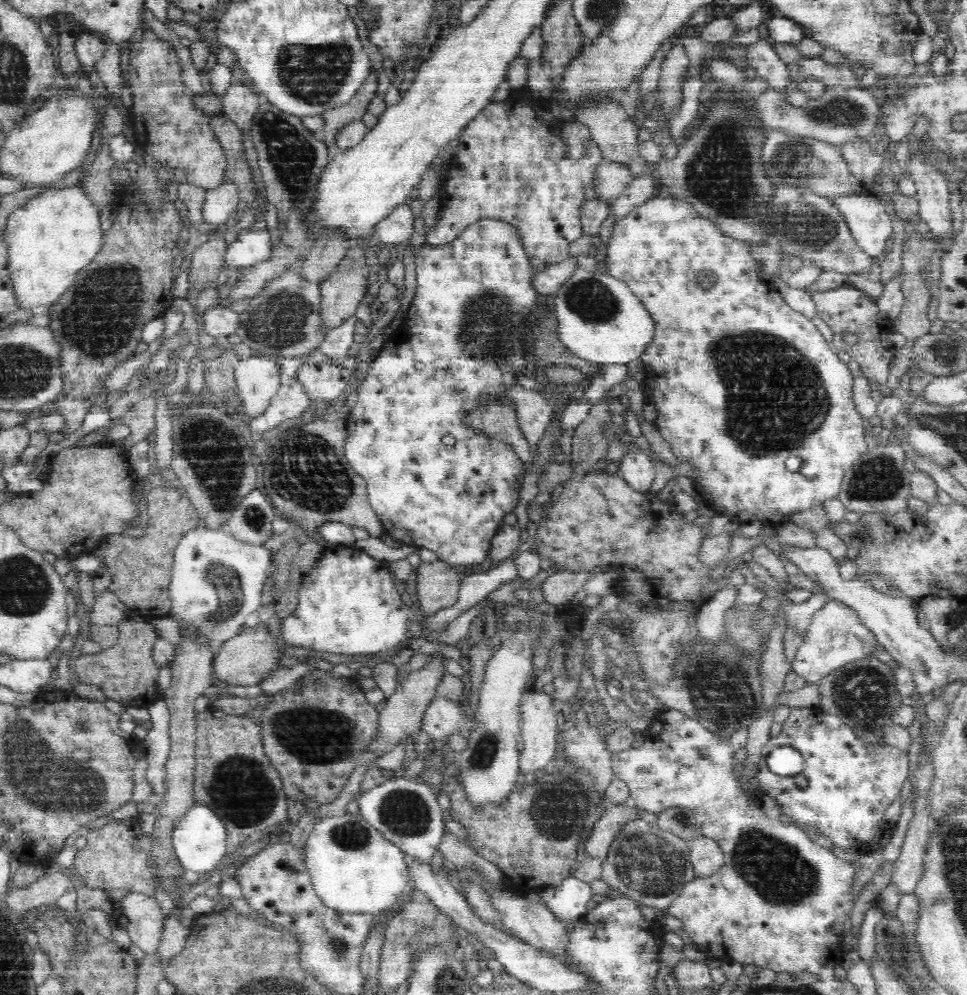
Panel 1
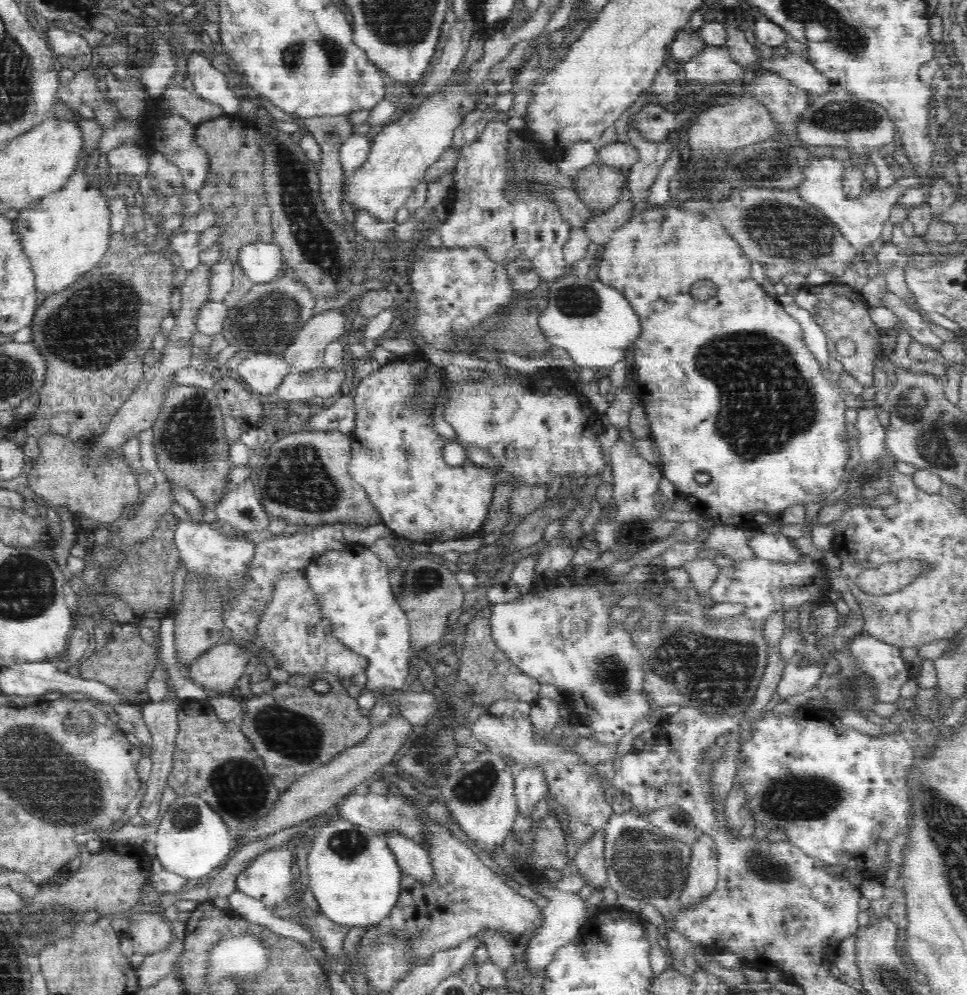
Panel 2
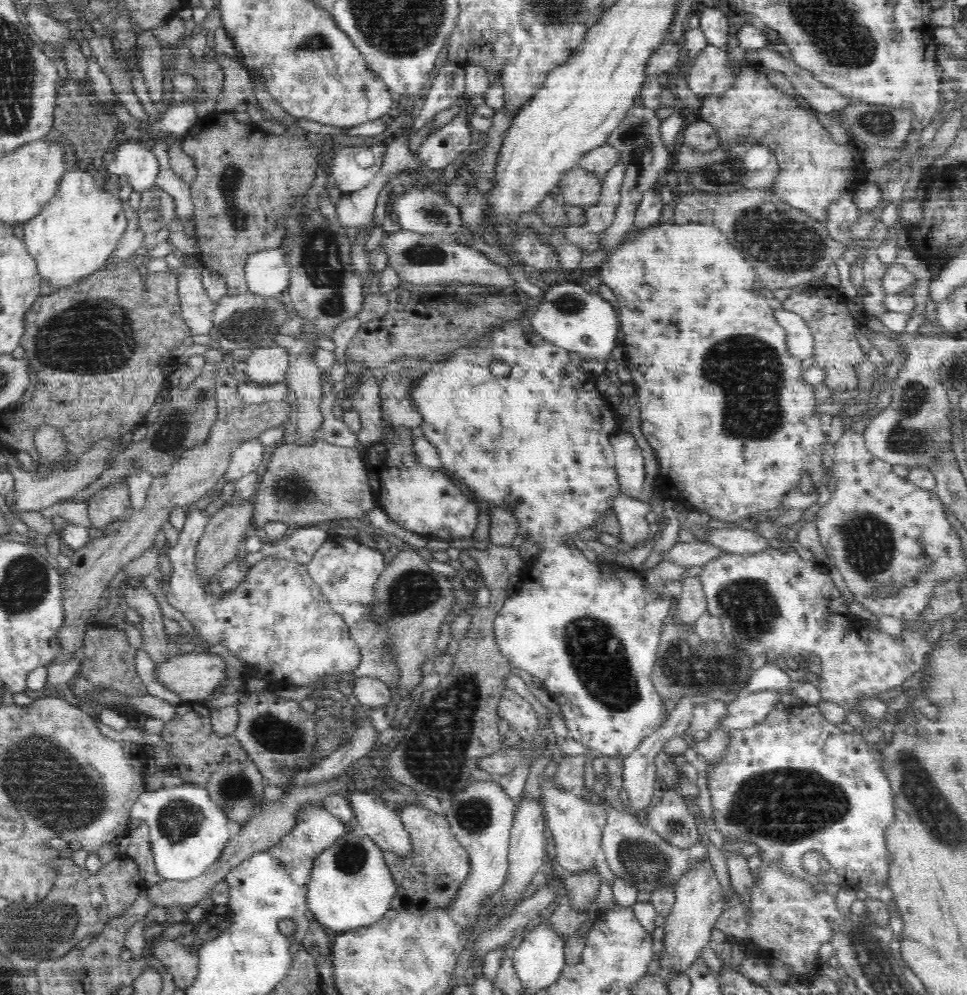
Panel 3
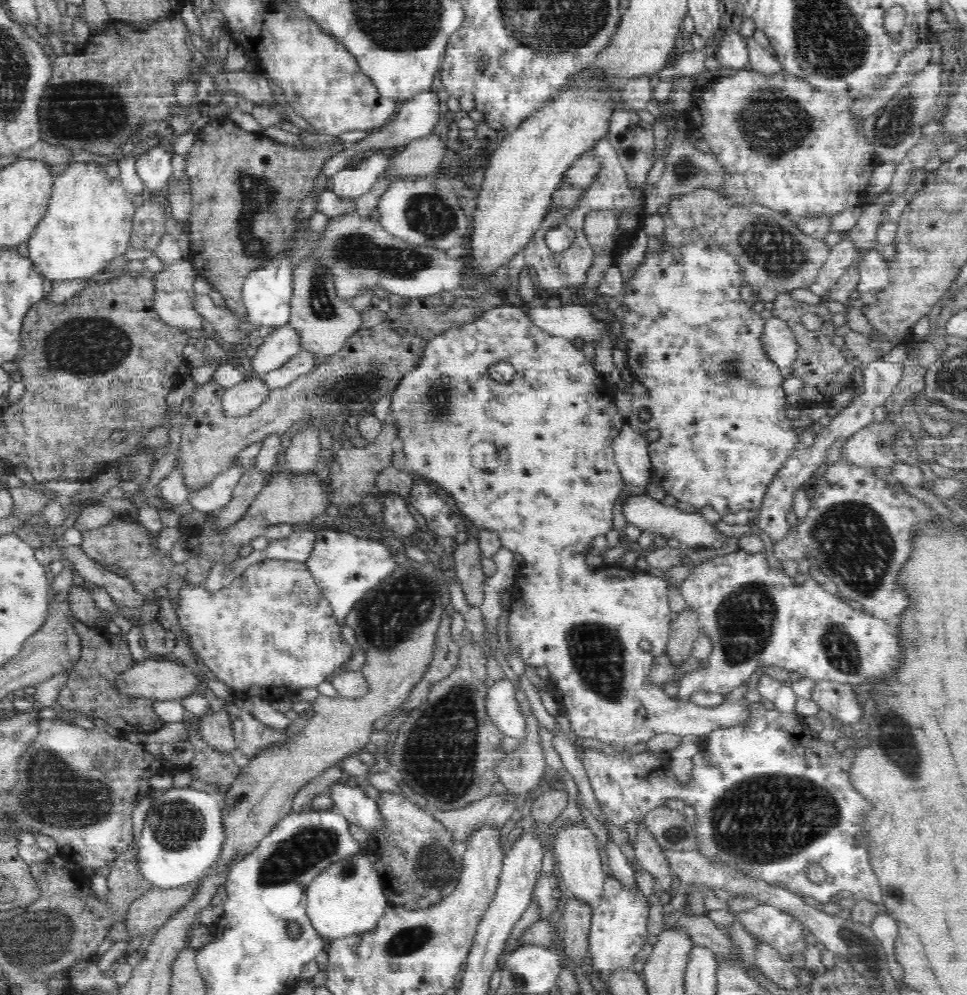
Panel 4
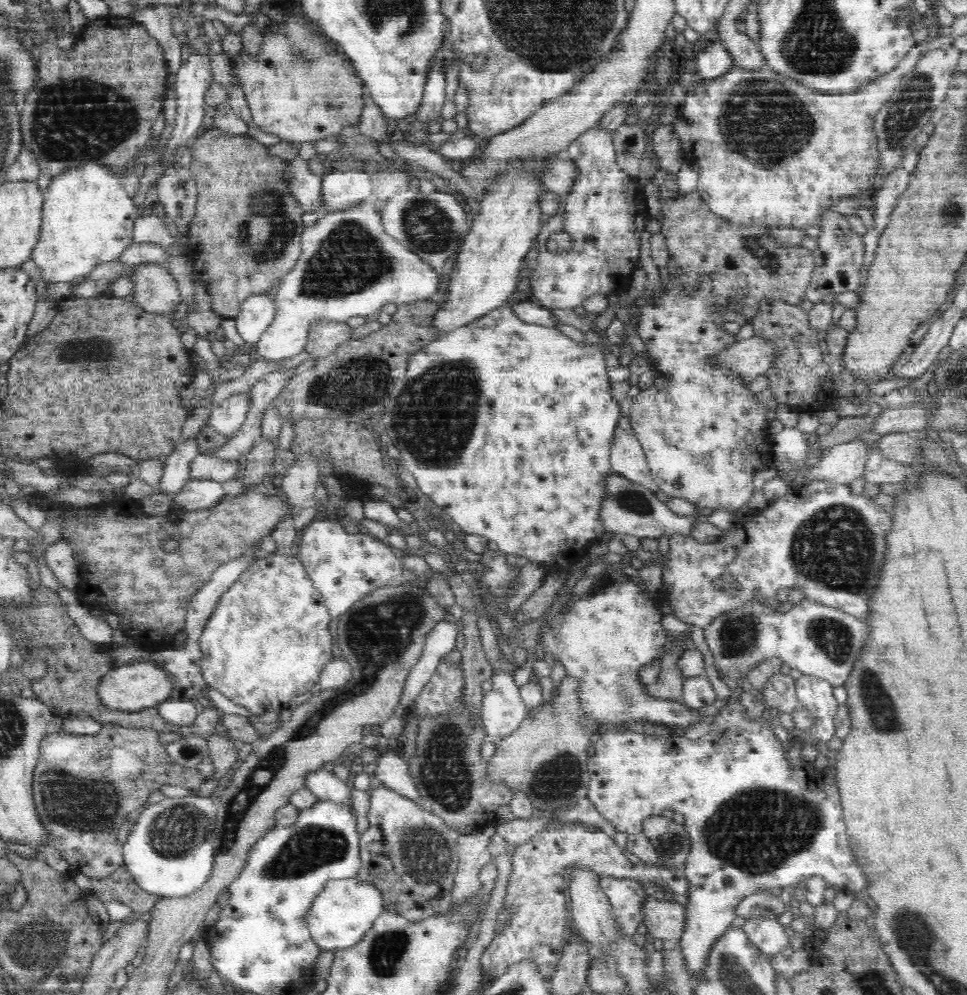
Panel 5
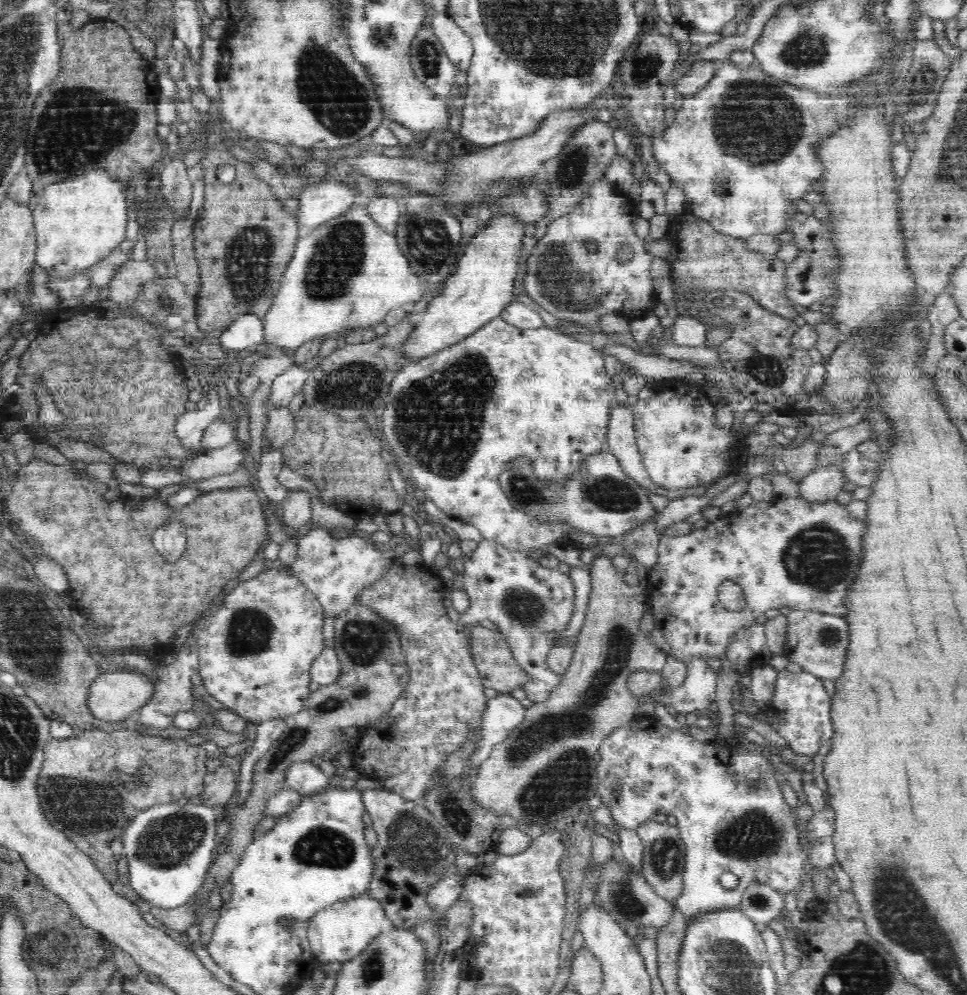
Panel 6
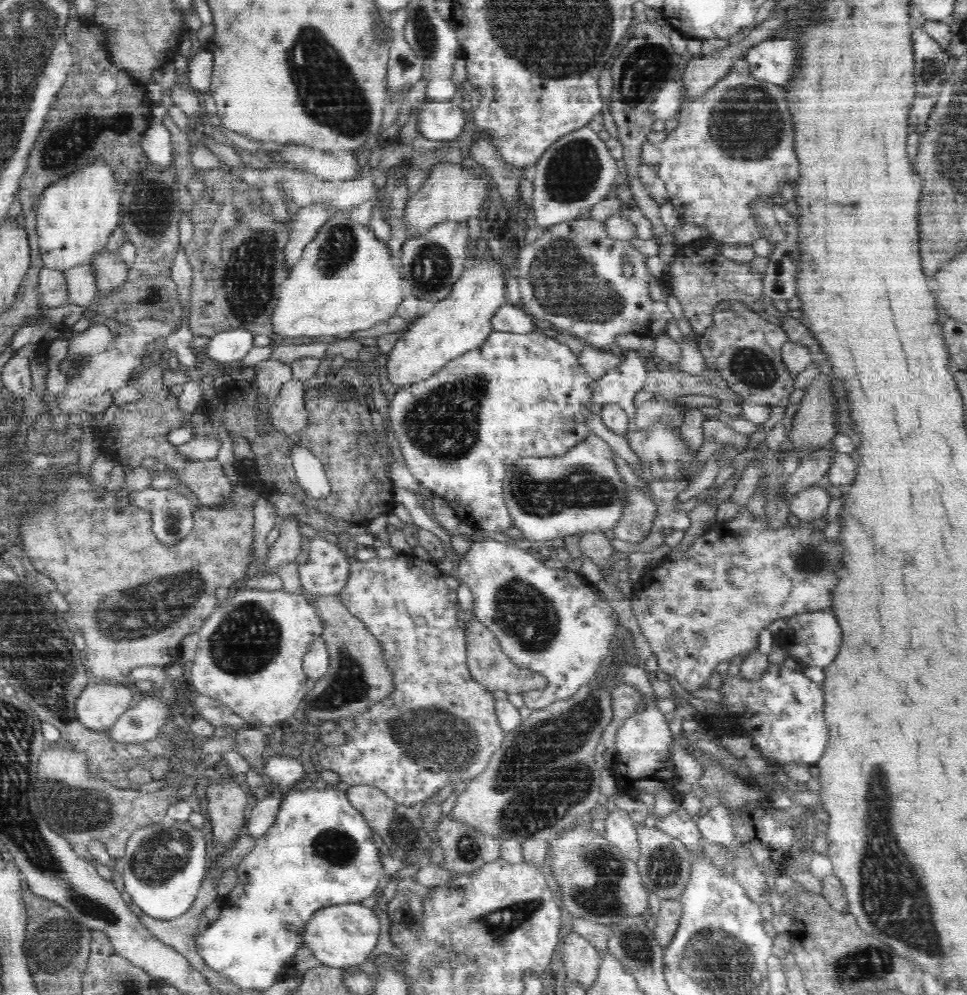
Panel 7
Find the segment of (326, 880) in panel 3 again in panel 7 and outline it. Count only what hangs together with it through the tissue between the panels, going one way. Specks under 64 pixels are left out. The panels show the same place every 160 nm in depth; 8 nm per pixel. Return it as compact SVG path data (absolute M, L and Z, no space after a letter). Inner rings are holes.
M360 903L329 905L316 911L305 924L305 939L308 948L321 962L336 969L350 968L361 965L373 956L373 950L380 938L380 920L373 908Z

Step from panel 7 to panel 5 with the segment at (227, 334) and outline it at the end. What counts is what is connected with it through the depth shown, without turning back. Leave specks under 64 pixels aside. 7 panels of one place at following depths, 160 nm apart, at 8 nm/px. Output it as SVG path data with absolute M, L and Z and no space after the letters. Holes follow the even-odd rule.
M266 290L264 294L252 294L248 296L244 302L242 302L241 311L238 316L235 316L236 328L238 334L242 337L244 342L248 342L251 345L260 340L262 333L270 326L275 315L275 294L268 293L270 290Z

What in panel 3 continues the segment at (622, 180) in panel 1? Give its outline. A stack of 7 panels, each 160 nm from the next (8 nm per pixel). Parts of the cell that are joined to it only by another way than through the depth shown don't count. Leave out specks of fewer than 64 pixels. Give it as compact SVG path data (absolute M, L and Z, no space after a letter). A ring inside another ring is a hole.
M575 167L564 174L556 192L562 196L566 205L585 210L600 200L601 186L602 180L584 169Z

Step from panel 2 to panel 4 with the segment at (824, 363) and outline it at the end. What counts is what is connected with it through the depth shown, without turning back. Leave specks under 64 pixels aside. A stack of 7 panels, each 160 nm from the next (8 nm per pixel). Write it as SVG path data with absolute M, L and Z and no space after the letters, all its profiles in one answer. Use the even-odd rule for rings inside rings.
M770 318L766 321L760 342L763 352L779 368L779 373L784 378L790 377L792 363L799 352L794 333L789 326L779 318Z

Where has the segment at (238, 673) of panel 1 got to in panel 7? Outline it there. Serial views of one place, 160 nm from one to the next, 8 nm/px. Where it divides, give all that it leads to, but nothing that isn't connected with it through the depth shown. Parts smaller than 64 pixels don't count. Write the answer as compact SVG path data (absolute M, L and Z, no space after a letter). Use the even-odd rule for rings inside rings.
M118 684L87 686L75 704L75 715L86 728L105 731L116 719L128 710L132 692Z

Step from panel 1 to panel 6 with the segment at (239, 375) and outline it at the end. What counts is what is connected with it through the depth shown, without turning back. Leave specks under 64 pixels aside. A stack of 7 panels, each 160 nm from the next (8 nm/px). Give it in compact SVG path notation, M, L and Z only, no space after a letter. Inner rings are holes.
M354 204L349 210L312 228L301 230L291 262L288 264L274 302L264 323L263 346L272 344L281 351L296 350L305 342L329 336L332 332L350 329L351 327L371 328L384 321L392 309L412 305L422 296L422 280L418 274L412 274L409 261L398 249L396 237L370 218L366 206Z

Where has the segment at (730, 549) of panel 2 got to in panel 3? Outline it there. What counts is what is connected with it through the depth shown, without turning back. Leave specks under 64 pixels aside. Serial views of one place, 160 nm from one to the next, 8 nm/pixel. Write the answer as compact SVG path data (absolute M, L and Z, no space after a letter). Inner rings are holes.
M677 542L667 551L662 552L664 562L672 562L678 566L698 566L706 564L710 559L718 558L726 553L707 542Z

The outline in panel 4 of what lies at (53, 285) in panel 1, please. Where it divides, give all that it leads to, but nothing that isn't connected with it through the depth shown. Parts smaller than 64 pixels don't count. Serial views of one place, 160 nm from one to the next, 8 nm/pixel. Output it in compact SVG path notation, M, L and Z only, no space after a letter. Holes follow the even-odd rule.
M76 162L56 176L47 212L39 220L28 240L29 259L43 277L50 281L90 278L100 273L112 258L125 254L130 245L136 209L120 179L111 178L105 168L94 162Z

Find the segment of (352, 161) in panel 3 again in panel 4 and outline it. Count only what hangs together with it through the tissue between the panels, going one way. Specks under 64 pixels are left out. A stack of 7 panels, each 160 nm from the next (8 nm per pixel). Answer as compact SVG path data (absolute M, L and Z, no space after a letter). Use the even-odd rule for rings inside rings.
M377 150L377 153L352 168L344 168L332 176L332 192L344 200L356 200L369 192L372 185L388 168L397 151Z

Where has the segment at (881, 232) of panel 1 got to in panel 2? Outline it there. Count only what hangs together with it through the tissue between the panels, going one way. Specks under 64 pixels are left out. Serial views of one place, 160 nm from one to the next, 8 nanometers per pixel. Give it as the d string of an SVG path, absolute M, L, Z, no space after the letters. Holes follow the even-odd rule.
M830 154L830 156L814 156L806 166L804 166L804 180L802 184L796 186L798 193L801 194L802 201L810 203L810 205L816 207L822 215L826 216L826 219L830 219L837 227L838 230L849 240L849 243L855 248L859 253L866 253L868 256L875 251L876 246L880 243L881 232L884 228L885 222L889 221L891 209L895 204L899 202L901 195L908 190L910 186L920 186L921 178L916 176L901 177L898 176L896 183L890 186L884 191L873 190L871 192L872 202L850 202L854 198L850 198L849 194L846 194L846 190L843 185L843 177L845 174L846 162L838 160Z

